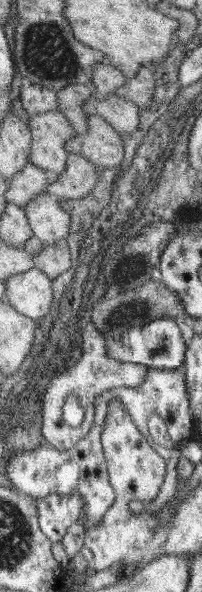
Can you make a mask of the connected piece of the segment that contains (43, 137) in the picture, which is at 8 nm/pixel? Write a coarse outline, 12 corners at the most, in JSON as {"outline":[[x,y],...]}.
{"outline":[[58,110],[30,115],[29,161],[52,176],[66,168],[76,132]]}

